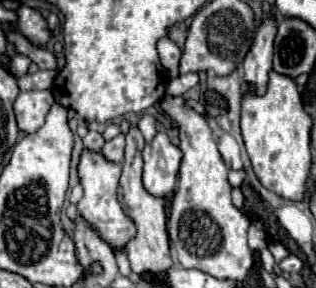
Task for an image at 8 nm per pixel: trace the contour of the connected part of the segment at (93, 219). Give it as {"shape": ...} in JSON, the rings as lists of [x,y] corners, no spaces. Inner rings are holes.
{"shape":[[[84,149],[78,163],[78,179],[84,189],[84,197],[78,203],[80,215],[86,221],[86,225],[100,235],[114,251],[124,251],[124,245],[130,241],[130,237],[136,233],[134,223],[128,215],[124,215],[122,205],[118,201],[118,179],[120,179],[122,163],[108,163],[100,151],[88,151]]]}

